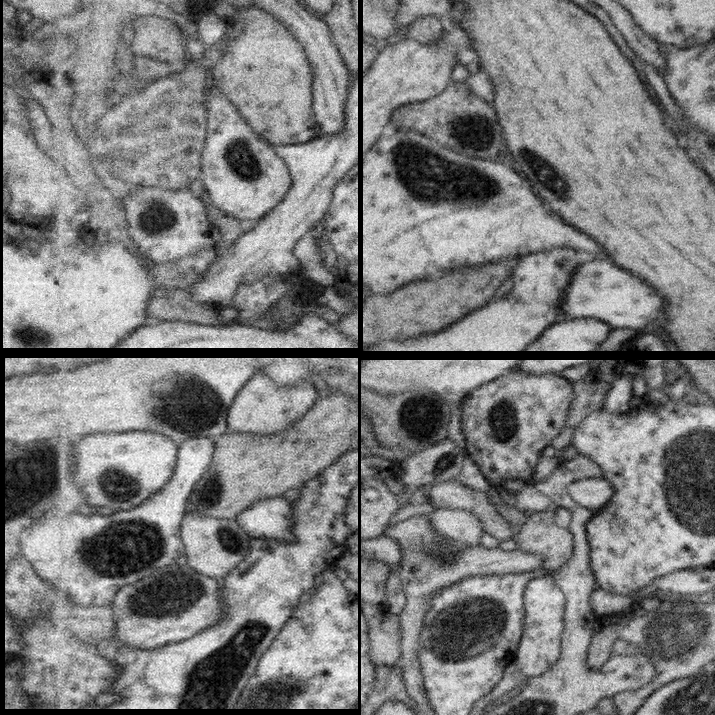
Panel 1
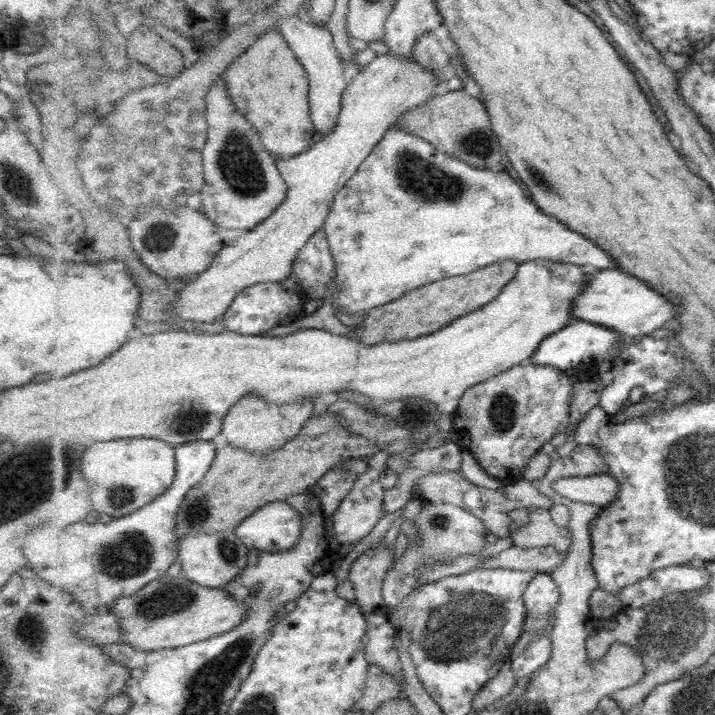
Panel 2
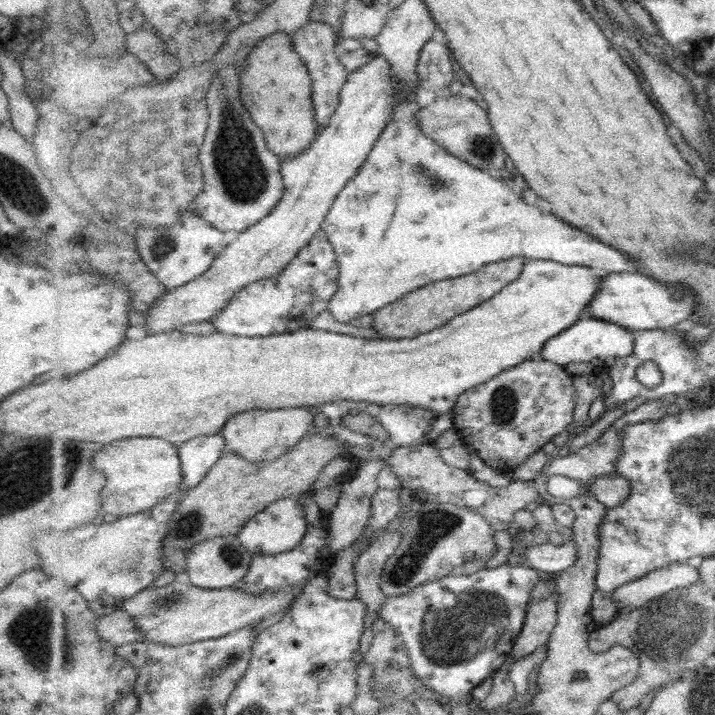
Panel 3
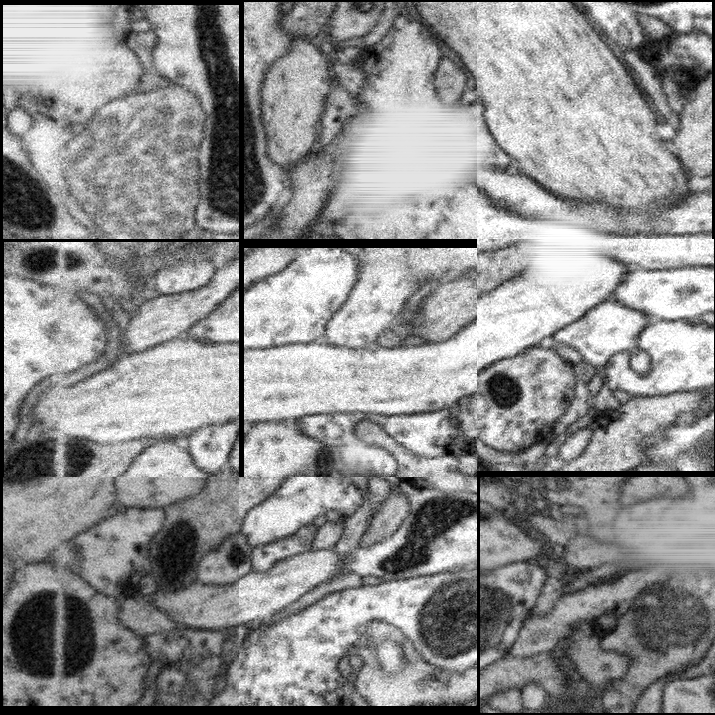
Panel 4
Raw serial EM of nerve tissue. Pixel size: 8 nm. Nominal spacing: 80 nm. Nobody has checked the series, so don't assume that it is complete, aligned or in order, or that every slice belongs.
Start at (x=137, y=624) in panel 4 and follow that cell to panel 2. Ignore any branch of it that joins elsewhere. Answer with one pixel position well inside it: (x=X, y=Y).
(x=103, y=629)

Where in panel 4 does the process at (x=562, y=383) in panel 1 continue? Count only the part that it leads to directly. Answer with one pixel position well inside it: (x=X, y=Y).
(x=514, y=405)

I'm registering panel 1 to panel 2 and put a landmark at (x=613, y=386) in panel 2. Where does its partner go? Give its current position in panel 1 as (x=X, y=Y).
(x=616, y=388)

